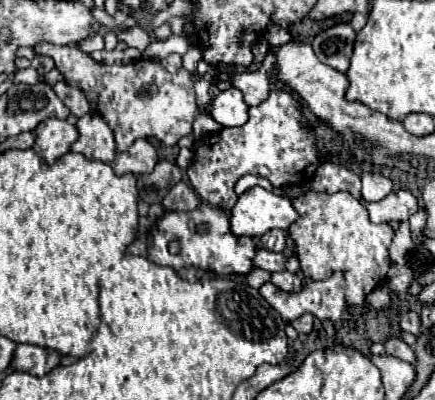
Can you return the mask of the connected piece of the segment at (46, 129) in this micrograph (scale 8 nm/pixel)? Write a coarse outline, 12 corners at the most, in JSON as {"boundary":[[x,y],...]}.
{"boundary":[[59,118],[37,128],[35,152],[47,162],[71,150],[79,130]]}

